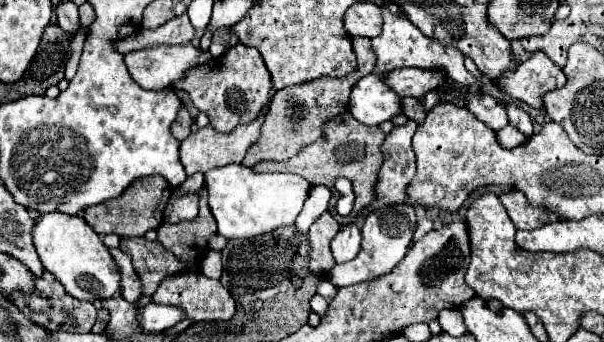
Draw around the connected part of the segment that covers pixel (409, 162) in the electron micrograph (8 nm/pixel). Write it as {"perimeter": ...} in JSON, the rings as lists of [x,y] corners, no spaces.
{"perimeter":[[[409,120],[405,126],[395,126],[383,142],[383,166],[375,184],[375,198],[383,204],[403,204],[409,202],[407,186],[415,176],[415,154],[411,148],[411,138],[417,124]]]}

